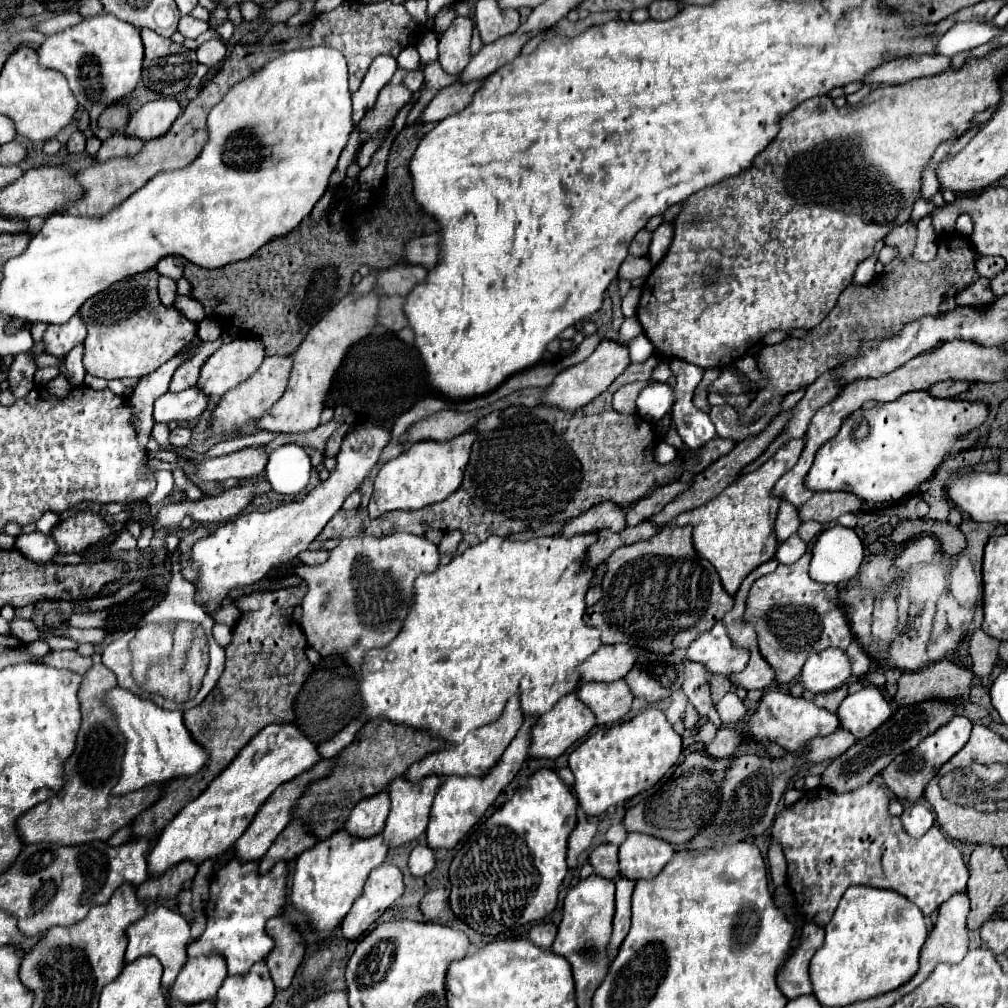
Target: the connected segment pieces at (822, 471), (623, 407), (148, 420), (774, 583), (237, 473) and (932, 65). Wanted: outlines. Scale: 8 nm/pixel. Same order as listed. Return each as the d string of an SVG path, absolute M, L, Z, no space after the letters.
M914 391L894 399L890 403L876 403L872 409L858 409L848 415L830 441L826 441L806 475L806 487L810 491L848 491L860 495L864 503L896 503L910 493L914 493L932 473L934 469L954 453L954 443L960 435L984 423L988 417L986 403L968 403L958 399L934 399L924 395L922 391Z
M636 381L636 383L630 383L630 385L624 385L620 387L614 397L612 397L612 407L618 411L618 413L634 413L636 409L636 395L638 391L642 389L642 381Z
M172 357L168 363L160 365L154 373L150 373L148 377L142 377L134 389L134 395L130 399L130 405L136 409L138 413L138 438L140 446L146 449L148 437L152 427L154 427L153 405L154 399L158 399L160 395L164 395L170 389L170 381L172 381L172 373L174 369L180 365L178 357Z
M804 553L792 565L778 565L774 573L754 581L746 601L746 625L756 625L756 641L762 657L774 669L776 683L790 683L802 669L810 653L826 647L846 651L852 643L852 633L844 611L838 605L836 585L816 583L808 575L812 555Z
M246 447L240 449L236 453L224 455L224 457L214 457L214 459L202 459L196 461L196 467L190 475L186 475L188 483L194 485L202 485L208 481L226 481L230 477L254 477L254 475L262 475L264 467L266 467L268 455L256 447Z
M922 55L922 57L902 57L886 61L874 71L870 71L862 83L882 83L882 85L902 85L916 77L928 77L950 69L952 59L944 55Z

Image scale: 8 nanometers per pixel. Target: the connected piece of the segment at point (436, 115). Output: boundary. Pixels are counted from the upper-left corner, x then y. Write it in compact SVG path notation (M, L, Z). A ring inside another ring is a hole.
M480 81L468 83L468 85L456 83L456 85L440 89L436 93L436 97L424 107L420 121L422 123L436 123L436 121L440 121L452 113L462 111L470 103L470 99L478 87L480 87Z

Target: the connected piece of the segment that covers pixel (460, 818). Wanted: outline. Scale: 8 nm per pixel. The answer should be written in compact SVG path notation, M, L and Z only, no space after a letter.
M534 717L524 719L524 725L520 727L514 741L508 745L508 749L504 751L504 755L500 757L496 767L492 767L484 777L448 777L448 779L444 779L444 783L440 785L440 789L434 797L430 821L428 821L428 829L426 829L430 849L440 849L440 847L452 849L468 833L468 829L486 813L486 809L496 801L500 791L516 777L522 763L526 761L526 753L528 753L528 745L530 745L528 729L532 727L532 721L534 721Z

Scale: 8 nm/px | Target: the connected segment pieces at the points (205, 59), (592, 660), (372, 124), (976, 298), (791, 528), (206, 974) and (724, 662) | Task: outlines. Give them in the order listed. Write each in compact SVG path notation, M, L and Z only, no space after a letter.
M208 39L196 49L198 63L206 67L216 67L226 57L226 45L222 39Z
M602 645L578 667L578 673L582 673L582 683L622 679L634 665L636 655L632 653L632 649L632 645Z
M398 69L392 77L392 81L380 91L376 105L372 107L372 111L368 111L368 115L364 115L364 119L360 121L360 131L362 131L362 143L366 139L370 139L372 135L376 135L380 129L388 127L396 113L410 101L412 93L408 89L404 89L402 85L402 77L404 77L404 69Z
M984 277L970 283L962 291L958 291L958 295L956 295L958 305L974 305L974 307L978 307L978 305L988 305L992 301L994 301L994 295L992 295L992 291L988 287L988 279L984 279Z
M782 501L778 507L778 515L776 515L776 539L778 543L784 543L790 535L794 535L800 527L800 519L798 519L798 509L792 507L788 501Z
M220 955L192 957L174 981L170 995L172 1001L182 1005L196 1005L212 1001L226 979L226 961Z
M716 623L704 635L698 635L686 649L686 659L702 663L710 673L738 673L748 663L748 651L736 649L724 629L724 623Z

